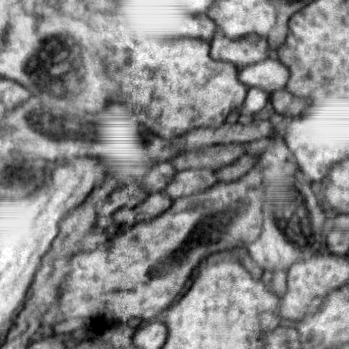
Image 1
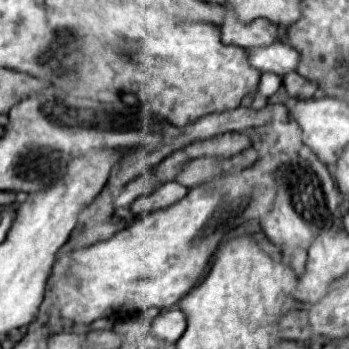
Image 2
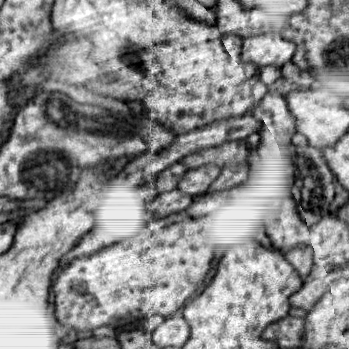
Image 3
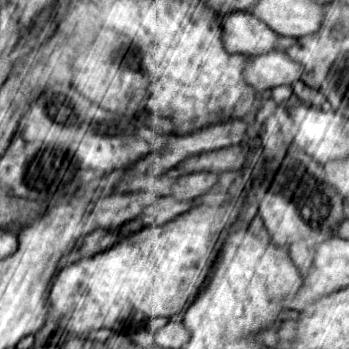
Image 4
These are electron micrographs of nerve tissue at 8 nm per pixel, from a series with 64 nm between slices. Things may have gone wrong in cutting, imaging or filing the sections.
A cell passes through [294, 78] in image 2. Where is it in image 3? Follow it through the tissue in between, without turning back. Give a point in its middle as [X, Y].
[302, 78]

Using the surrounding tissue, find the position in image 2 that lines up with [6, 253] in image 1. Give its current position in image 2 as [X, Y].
[24, 245]

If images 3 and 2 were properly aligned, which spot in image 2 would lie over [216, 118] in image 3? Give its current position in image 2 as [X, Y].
[210, 110]

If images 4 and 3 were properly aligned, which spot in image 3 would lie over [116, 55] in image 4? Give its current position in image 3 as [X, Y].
[113, 53]

